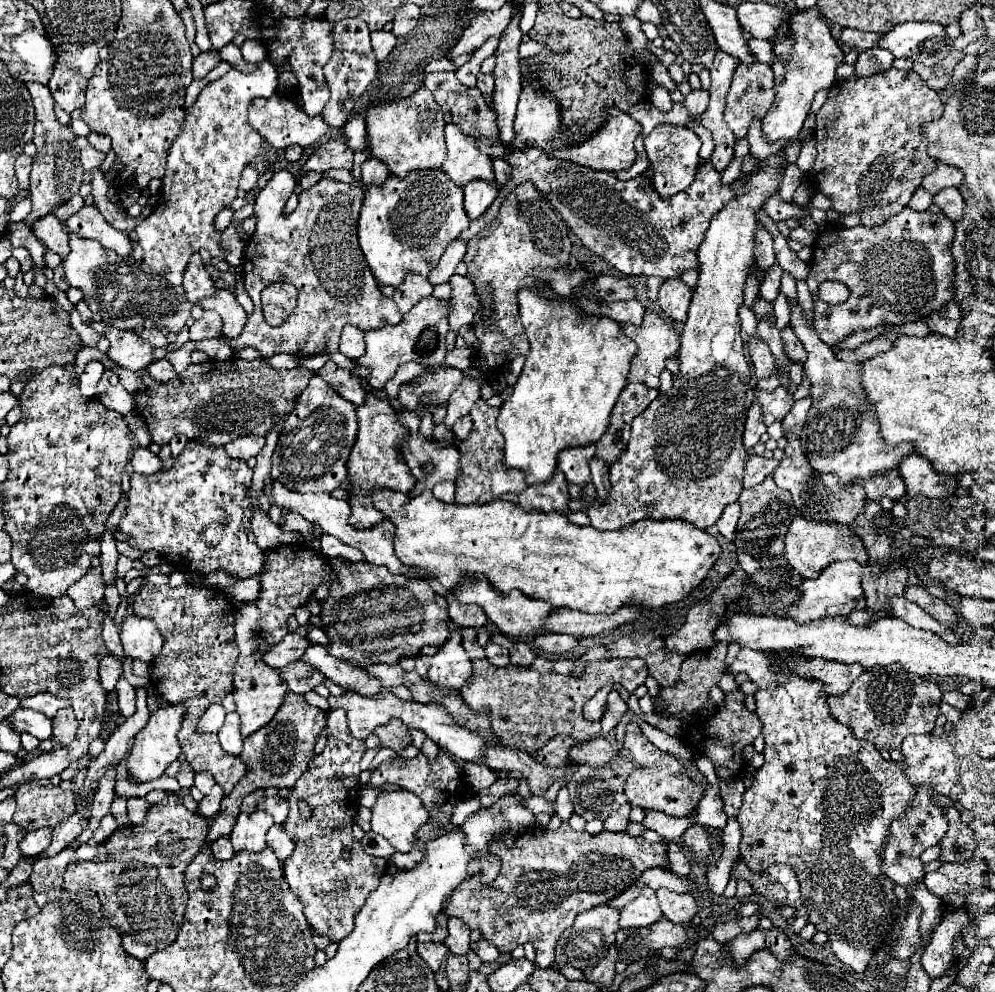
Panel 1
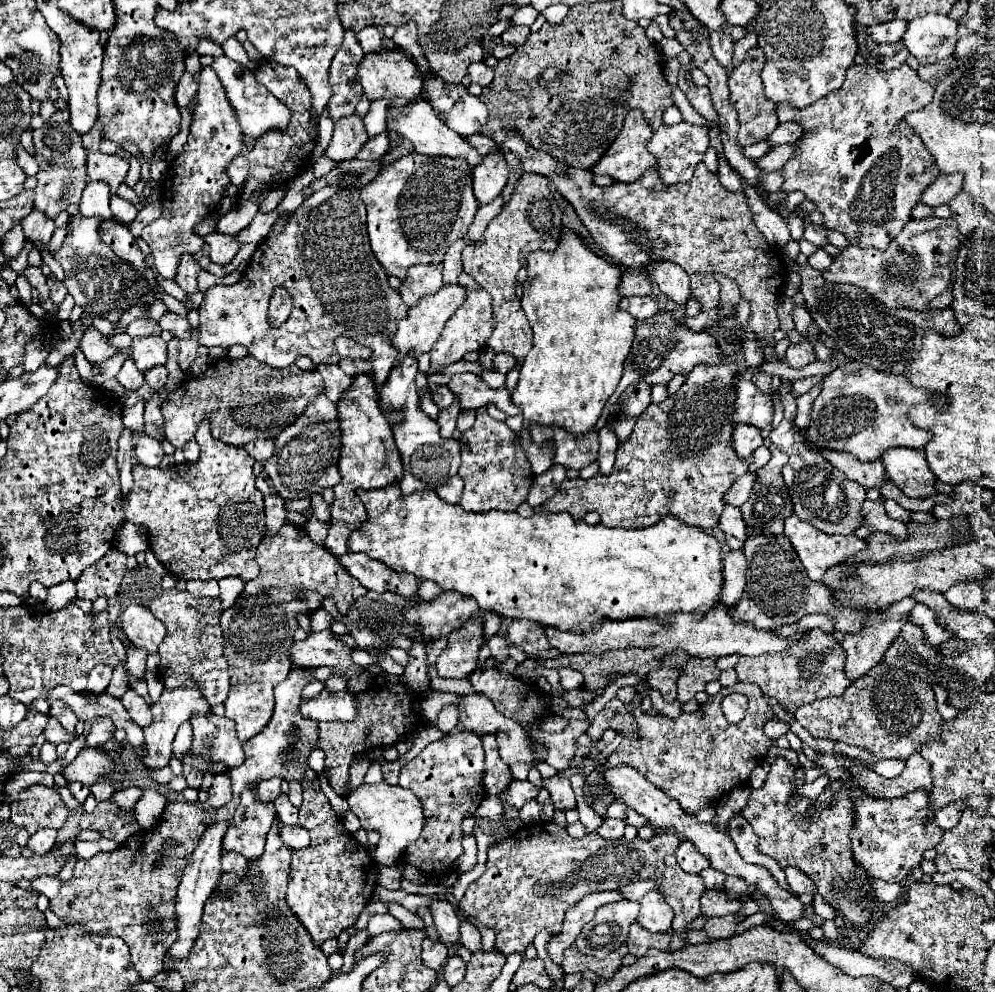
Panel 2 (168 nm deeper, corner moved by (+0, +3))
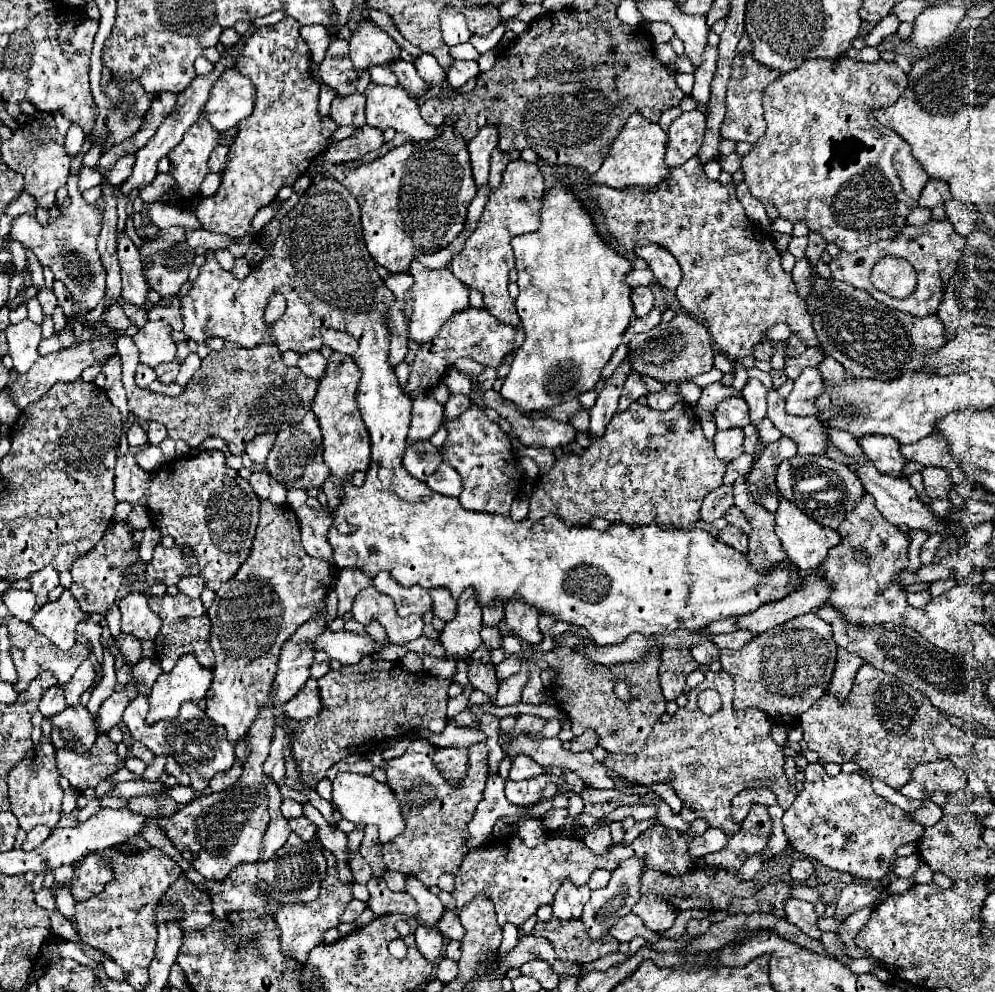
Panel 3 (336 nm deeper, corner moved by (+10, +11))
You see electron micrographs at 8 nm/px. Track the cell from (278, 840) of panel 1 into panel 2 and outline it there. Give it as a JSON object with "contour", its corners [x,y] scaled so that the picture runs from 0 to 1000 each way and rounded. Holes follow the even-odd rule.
{"contour":[[[301,832],[284,834],[280,842],[292,856],[307,856],[311,852],[311,840],[305,834],[301,834]]]}

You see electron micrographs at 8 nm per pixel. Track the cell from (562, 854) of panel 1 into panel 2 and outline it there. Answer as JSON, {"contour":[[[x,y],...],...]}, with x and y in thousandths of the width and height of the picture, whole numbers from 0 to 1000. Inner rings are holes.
{"contour":[[[538,830],[524,834],[518,842],[514,842],[510,848],[495,852],[489,862],[489,876],[487,880],[475,888],[467,900],[467,904],[461,910],[461,916],[489,932],[491,936],[497,939],[497,957],[504,959],[506,963],[514,961],[526,961],[530,953],[536,951],[538,943],[544,936],[552,936],[556,943],[564,939],[566,930],[566,920],[570,914],[578,912],[582,906],[586,906],[592,900],[598,898],[610,898],[610,896],[622,896],[634,888],[644,888],[644,886],[656,886],[660,890],[660,896],[668,904],[668,908],[676,914],[678,918],[678,936],[688,936],[690,930],[694,930],[698,924],[703,924],[703,906],[705,900],[709,898],[705,882],[692,882],[688,880],[678,866],[678,858],[682,854],[684,846],[678,840],[666,840],[666,842],[656,842],[652,848],[638,846],[630,848],[628,844],[624,846],[604,846],[600,840],[592,840],[586,846],[576,846],[568,834],[558,832],[558,830]]]}

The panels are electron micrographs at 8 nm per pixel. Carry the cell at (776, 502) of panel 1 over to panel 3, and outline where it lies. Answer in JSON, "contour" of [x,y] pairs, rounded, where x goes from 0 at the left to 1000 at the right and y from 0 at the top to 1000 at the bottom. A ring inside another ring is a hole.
{"contour":[[[785,441],[779,447],[767,451],[763,463],[759,463],[755,477],[749,481],[751,495],[759,507],[779,517],[783,509],[781,493],[779,493],[779,471],[783,465],[799,461],[801,451],[793,441]]]}

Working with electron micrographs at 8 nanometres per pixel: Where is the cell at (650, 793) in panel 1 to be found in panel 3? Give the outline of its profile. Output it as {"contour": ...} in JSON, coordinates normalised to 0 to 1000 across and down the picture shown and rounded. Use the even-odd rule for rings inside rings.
{"contour":[[[713,676],[709,678],[709,686],[692,697],[690,705],[690,711],[682,713],[672,729],[660,727],[656,731],[648,753],[640,761],[610,759],[606,771],[616,775],[620,781],[644,791],[676,785],[676,793],[684,809],[694,814],[694,818],[703,826],[709,826],[713,834],[723,834],[733,844],[743,838],[743,832],[739,832],[735,824],[735,805],[755,787],[773,785],[773,793],[781,801],[781,809],[785,814],[793,814],[799,807],[801,797],[791,787],[787,777],[787,753],[781,751],[773,741],[775,725],[761,713],[747,717],[739,717],[735,713],[737,682],[731,676]],[[707,695],[717,695],[725,701],[725,715],[717,721],[709,721],[701,713],[701,701]]]}

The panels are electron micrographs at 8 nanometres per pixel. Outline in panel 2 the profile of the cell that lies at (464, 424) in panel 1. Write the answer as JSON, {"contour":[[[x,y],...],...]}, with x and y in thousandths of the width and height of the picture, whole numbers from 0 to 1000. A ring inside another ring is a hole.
{"contour":[[[465,412],[459,420],[459,432],[469,434],[477,426],[477,412]]]}

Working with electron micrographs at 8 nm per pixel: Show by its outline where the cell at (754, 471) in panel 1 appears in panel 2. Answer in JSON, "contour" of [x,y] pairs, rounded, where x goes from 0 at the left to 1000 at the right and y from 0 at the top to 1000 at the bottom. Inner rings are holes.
{"contour":[[[749,477],[749,479],[747,479],[739,489],[735,489],[735,493],[727,499],[727,507],[729,507],[729,509],[737,509],[737,511],[745,511],[745,509],[753,503],[757,485],[759,485],[759,477]]]}

